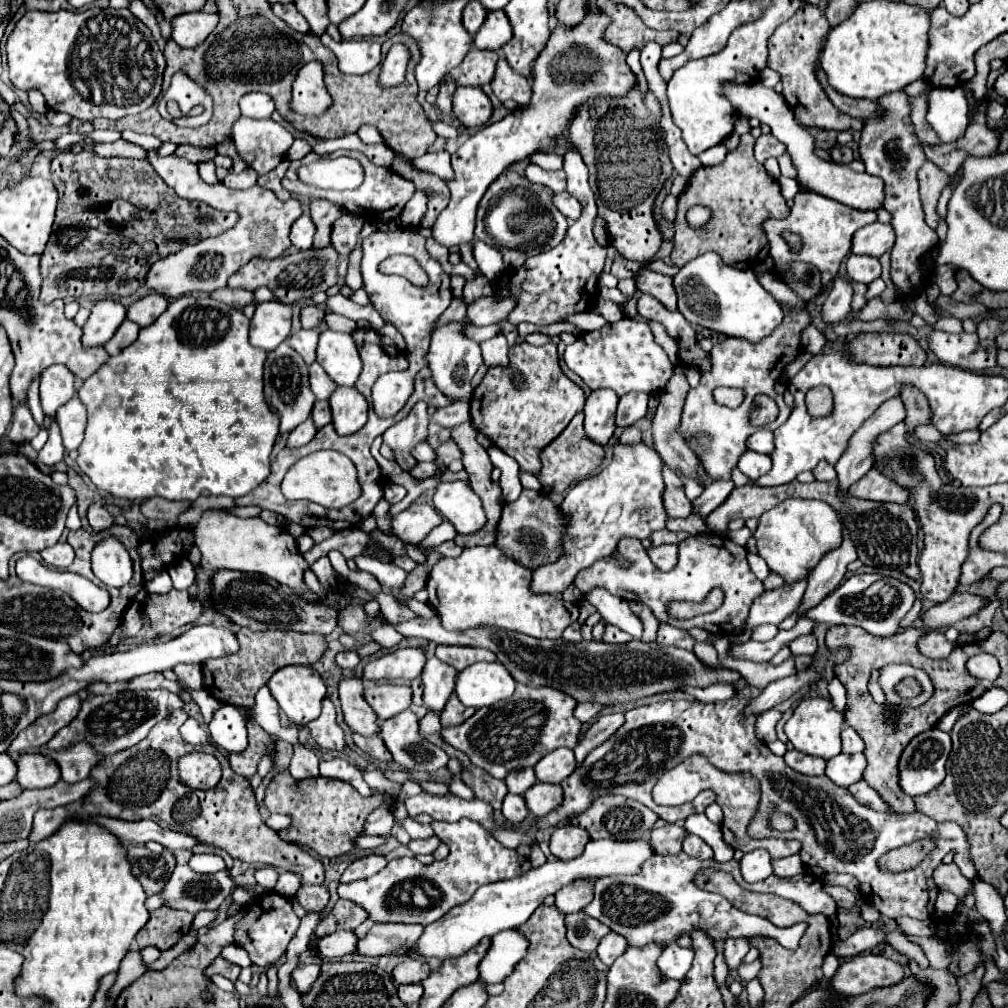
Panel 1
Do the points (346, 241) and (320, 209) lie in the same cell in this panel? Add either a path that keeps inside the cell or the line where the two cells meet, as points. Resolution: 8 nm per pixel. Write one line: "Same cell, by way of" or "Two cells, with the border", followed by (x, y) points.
Two cells, with the border (330, 245), (330, 235), (332, 232), (333, 224), (335, 223), (335, 220), (337, 220), (337, 218), (340, 218), (343, 215), (344, 211)

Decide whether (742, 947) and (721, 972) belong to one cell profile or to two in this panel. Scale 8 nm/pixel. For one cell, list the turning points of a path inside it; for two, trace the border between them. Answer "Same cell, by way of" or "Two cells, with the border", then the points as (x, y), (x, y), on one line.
Two cells, with the border (722, 953), (722, 955), (724, 956), (725, 964), (727, 965), (728, 971), (730, 972)

